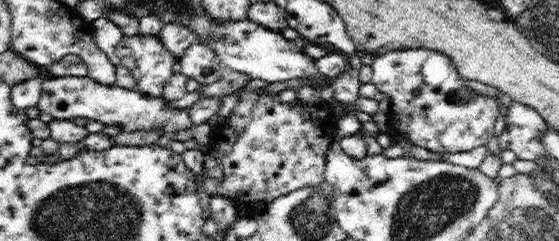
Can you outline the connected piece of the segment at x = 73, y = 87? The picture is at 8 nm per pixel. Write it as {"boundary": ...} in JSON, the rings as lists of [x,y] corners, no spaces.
{"boundary":[[[88,75],[85,77],[53,76],[43,80],[38,109],[53,116],[55,120],[87,118],[99,121],[106,126],[115,125],[123,132],[161,130],[164,134],[191,129],[195,142],[200,146],[208,146],[211,142],[212,127],[208,123],[193,124],[188,109],[170,109],[168,101],[161,97],[145,96],[137,90],[125,89],[117,85],[108,87],[108,85],[97,84]]]}

